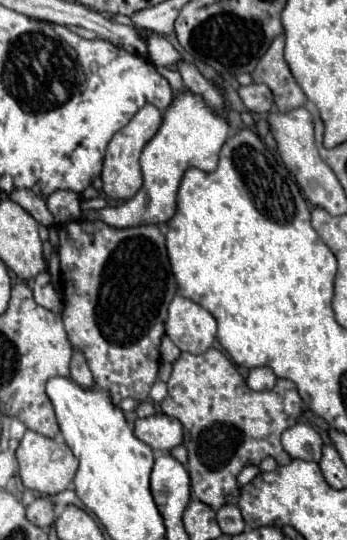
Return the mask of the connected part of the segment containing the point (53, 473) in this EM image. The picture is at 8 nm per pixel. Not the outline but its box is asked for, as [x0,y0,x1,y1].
[17,430,77,498]

